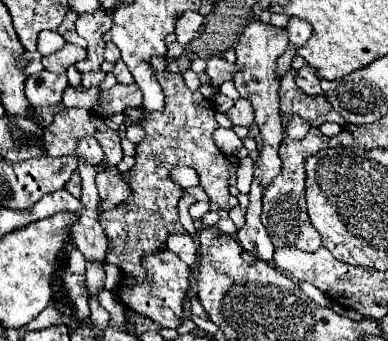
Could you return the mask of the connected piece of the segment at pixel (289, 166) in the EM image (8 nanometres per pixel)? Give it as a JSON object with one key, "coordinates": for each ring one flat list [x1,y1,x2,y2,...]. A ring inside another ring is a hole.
{"coordinates":[[312,127,308,135,300,141,284,139,280,145,280,159,282,159,282,171,280,175,264,189,264,211,262,211,262,223,274,243,274,247,296,247,306,253,314,253,320,249,320,235,312,227,306,211,304,201,304,163,310,155,322,151,328,147,328,137,320,133,320,129]]}

